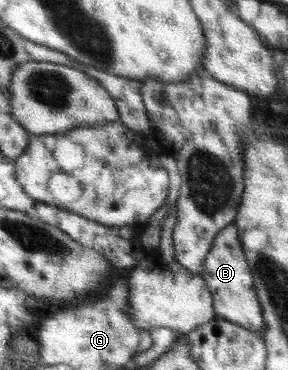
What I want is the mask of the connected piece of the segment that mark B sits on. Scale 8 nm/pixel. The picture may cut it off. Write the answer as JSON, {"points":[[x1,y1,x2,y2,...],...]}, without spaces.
{"points":[[234,223,225,226,215,236,211,249,206,255,201,277,211,292,216,315,249,331,261,331,263,336,266,327,263,309,253,285,253,274,238,238,238,227]]}

